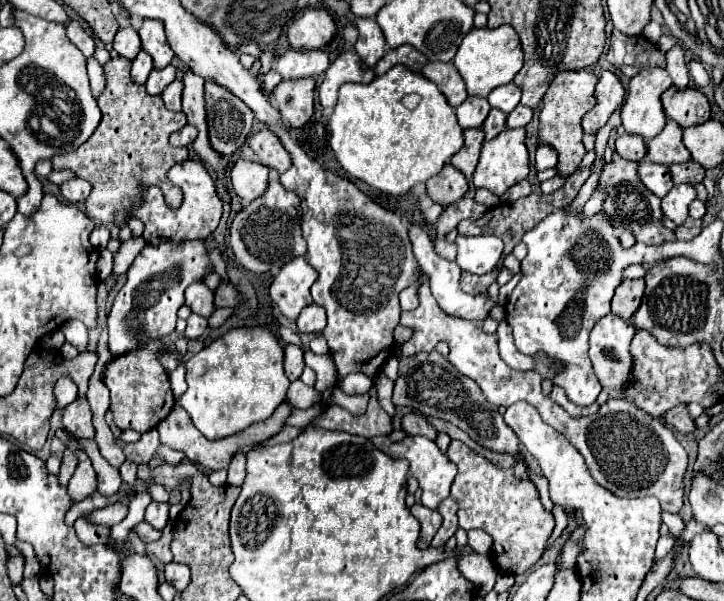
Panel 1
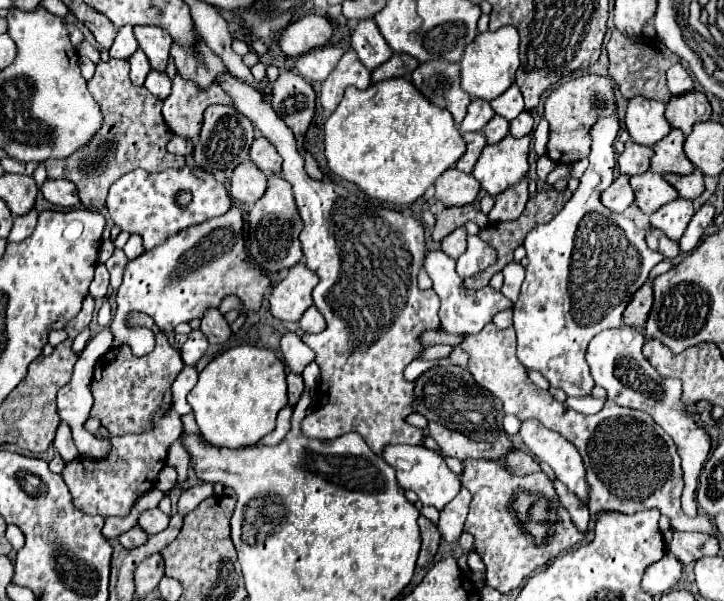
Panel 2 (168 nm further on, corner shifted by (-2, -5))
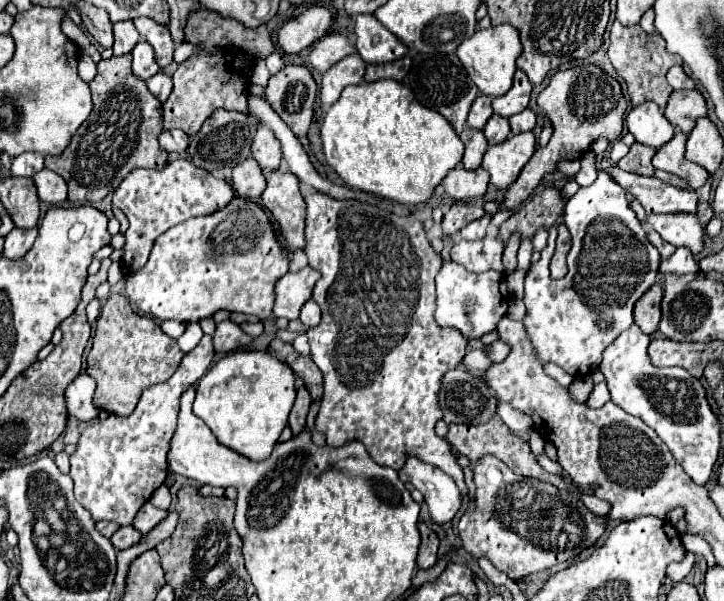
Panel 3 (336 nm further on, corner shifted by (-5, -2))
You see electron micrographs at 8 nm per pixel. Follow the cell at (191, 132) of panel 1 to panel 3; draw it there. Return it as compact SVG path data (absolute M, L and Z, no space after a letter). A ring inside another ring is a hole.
M181 129L163 131L163 133L159 135L159 145L161 145L167 153L171 153L171 151L181 153L181 151L187 149L187 145L189 145L189 137L187 137Z

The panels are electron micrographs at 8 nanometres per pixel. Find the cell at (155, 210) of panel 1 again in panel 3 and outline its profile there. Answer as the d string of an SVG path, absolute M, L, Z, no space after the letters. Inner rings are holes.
M177 159L173 163L167 163L163 169L131 171L113 195L113 205L119 207L129 219L129 229L125 231L125 245L121 259L125 271L135 273L145 265L151 247L161 233L165 233L173 225L187 221L189 217L211 215L223 209L231 199L233 199L233 189L225 179L213 177L209 171L195 167L187 159Z

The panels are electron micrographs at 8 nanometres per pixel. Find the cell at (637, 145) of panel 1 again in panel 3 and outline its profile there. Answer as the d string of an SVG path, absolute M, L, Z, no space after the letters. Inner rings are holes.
M633 143L629 153L617 163L623 171L631 171L631 173L639 173L639 175L653 175L653 165L651 159L655 155L653 147L641 145L641 143Z

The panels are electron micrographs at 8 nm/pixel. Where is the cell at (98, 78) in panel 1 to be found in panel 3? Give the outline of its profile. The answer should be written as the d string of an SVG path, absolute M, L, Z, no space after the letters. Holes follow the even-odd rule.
M83 55L79 59L79 75L81 75L81 79L91 81L95 77L95 73L97 73L97 65L93 63L93 59L89 55Z

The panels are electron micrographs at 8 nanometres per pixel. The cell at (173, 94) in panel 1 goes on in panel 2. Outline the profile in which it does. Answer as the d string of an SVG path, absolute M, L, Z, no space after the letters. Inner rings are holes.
M176 76L172 82L172 94L164 100L162 116L176 136L198 138L202 114L210 104L232 104L232 100L216 84L202 90L194 82Z

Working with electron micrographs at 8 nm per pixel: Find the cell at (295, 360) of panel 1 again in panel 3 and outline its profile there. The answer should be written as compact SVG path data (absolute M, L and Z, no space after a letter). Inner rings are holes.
M303 387L303 389L297 391L297 399L295 399L295 405L293 405L291 415L289 415L289 427L291 427L293 435L297 435L297 433L301 433L301 429L305 429L305 419L307 419L309 405L311 405L311 395Z

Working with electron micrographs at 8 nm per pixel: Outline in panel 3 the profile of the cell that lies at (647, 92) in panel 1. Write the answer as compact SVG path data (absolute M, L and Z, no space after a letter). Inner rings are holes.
M643 103L631 109L625 117L625 123L637 143L645 143L655 149L663 147L675 135L675 127L665 119L663 111L653 103Z

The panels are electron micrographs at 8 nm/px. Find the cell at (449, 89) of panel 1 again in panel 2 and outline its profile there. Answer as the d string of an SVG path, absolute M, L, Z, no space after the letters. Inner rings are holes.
M430 60L430 62L424 62L420 64L414 74L412 74L412 84L430 100L434 102L436 106L440 108L446 108L452 116L454 116L454 122L456 126L464 120L466 116L466 108L470 104L470 96L460 88L460 66L458 64L452 64L452 62L446 62L446 60Z

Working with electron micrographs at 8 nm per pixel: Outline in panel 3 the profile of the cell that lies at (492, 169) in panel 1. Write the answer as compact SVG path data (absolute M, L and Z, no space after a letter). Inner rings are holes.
M531 131L509 135L503 143L491 145L487 149L487 153L483 155L481 167L489 171L491 183L495 187L507 189L519 177L521 169L535 153L535 147L537 147L537 141Z

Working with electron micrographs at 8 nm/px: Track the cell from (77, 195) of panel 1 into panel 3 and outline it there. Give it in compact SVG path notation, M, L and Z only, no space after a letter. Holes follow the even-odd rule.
M41 169L31 179L37 187L37 195L41 201L57 205L57 203L63 203L67 199L67 183L57 173L53 173L49 169Z

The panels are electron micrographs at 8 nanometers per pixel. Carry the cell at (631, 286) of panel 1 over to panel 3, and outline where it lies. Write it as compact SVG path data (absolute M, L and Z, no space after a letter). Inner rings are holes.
M655 283L641 301L635 305L635 323L641 327L645 335L651 335L657 331L657 325L661 321L661 297L663 297L663 287L661 283Z

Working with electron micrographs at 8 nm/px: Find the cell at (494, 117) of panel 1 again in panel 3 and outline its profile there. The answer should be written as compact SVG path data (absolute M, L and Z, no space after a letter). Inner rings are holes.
M493 115L493 117L487 121L483 133L485 133L489 145L497 145L497 143L505 141L505 127L509 129L509 121L507 121L505 117L501 117L501 115Z

